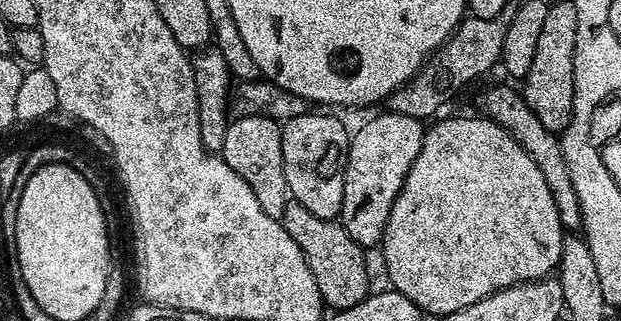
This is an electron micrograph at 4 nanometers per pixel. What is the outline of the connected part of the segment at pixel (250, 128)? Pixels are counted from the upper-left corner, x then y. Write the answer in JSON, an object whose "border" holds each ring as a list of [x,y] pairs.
{"border":[[[257,115],[227,122],[220,154],[229,167],[236,169],[236,173],[240,173],[240,177],[248,181],[248,189],[252,189],[256,201],[260,201],[260,209],[264,209],[264,213],[268,213],[273,219],[281,219],[284,209],[292,200],[288,181],[284,181],[282,128],[279,120]]]}

